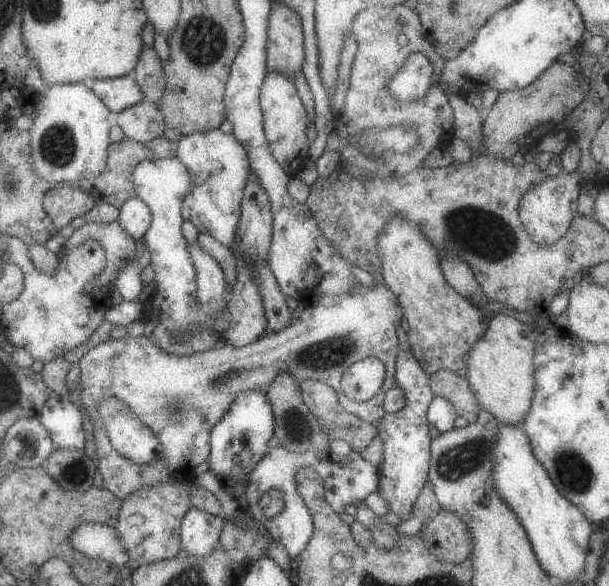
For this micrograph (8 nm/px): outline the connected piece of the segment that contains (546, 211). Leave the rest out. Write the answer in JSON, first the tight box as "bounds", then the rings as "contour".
{"bounds":[518,170,582,247],"contour":[[[562,170],[557,176],[525,183],[518,203],[518,218],[533,243],[539,243],[540,246],[545,247],[566,234],[577,211],[581,180],[582,177],[577,170],[571,174]]]}

